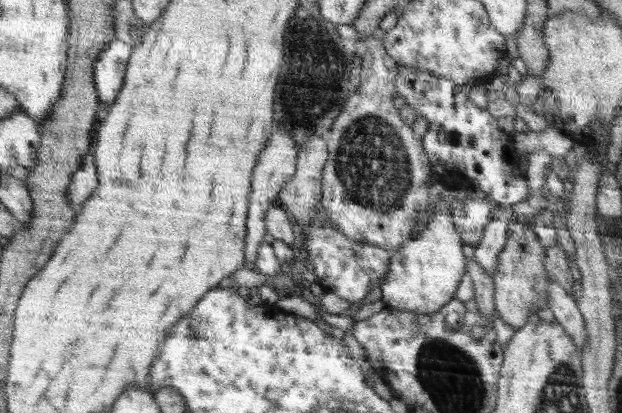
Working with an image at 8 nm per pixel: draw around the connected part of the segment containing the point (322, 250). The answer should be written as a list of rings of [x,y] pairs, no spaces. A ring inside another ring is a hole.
[[[317,205],[317,217],[311,223],[309,229],[309,239],[307,239],[307,251],[309,251],[309,261],[313,265],[313,273],[317,277],[317,293],[333,293],[341,297],[347,303],[353,301],[363,301],[369,285],[373,281],[379,281],[387,271],[389,271],[389,259],[391,253],[377,247],[377,245],[367,245],[367,243],[357,243],[343,233],[331,229],[329,221],[325,219],[323,209]]]

